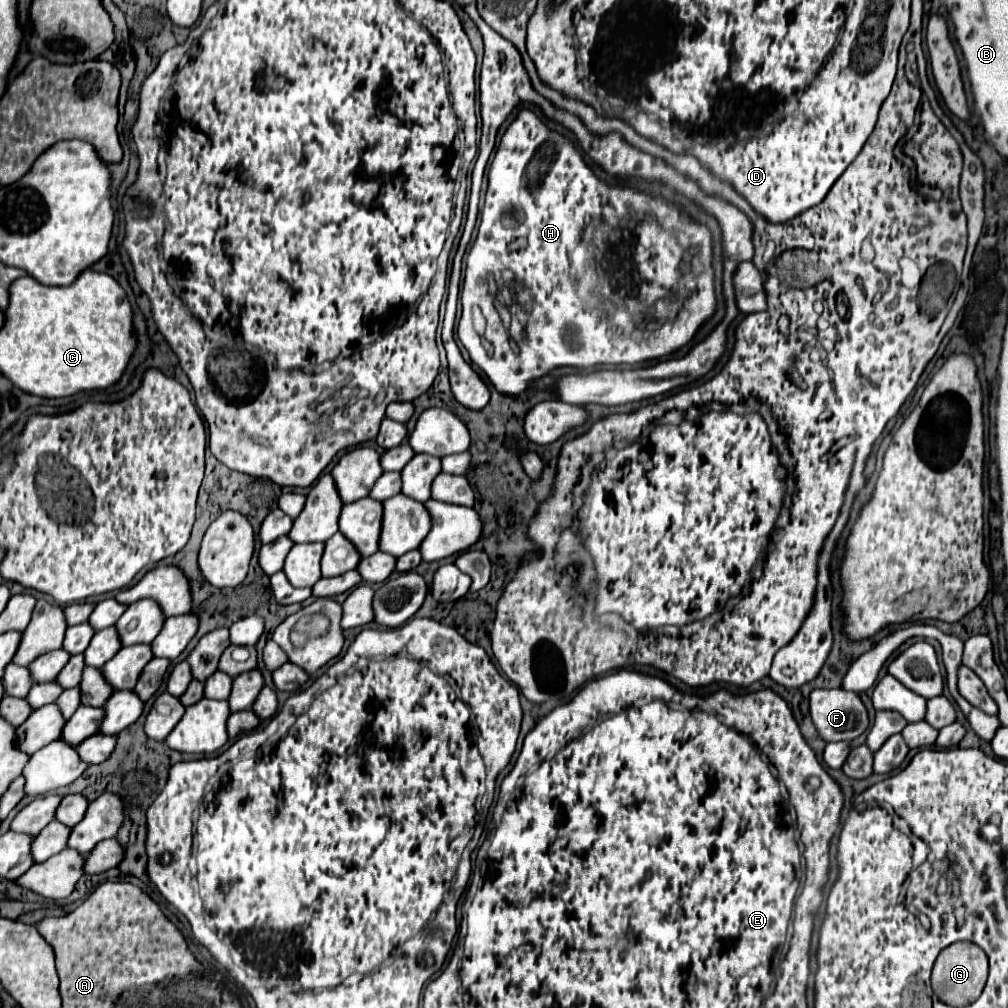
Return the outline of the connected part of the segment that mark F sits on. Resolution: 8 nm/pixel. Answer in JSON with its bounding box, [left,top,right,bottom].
[810,690,868,742]

